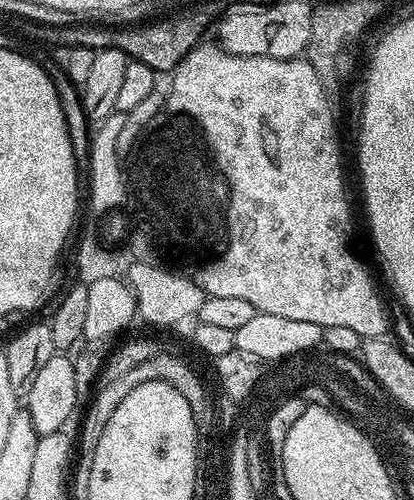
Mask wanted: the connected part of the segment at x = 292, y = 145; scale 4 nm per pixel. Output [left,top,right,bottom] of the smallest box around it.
[167,42,389,339]

